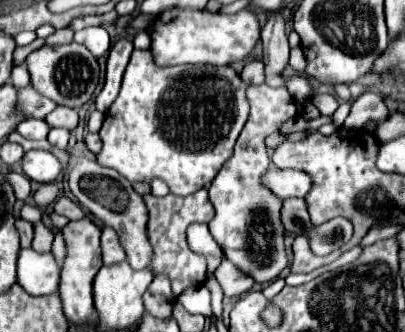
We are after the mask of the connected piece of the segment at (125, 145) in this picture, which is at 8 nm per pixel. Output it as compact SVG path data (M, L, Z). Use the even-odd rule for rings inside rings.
M133 50L123 74L121 92L105 112L105 122L99 130L103 148L97 154L97 162L101 166L117 170L131 184L151 184L155 178L161 178L169 186L171 194L179 196L187 196L191 192L207 188L221 166L233 154L235 140L249 116L245 88L247 86L231 66L217 68L211 64L183 64L159 68L153 64L153 56L149 50Z

